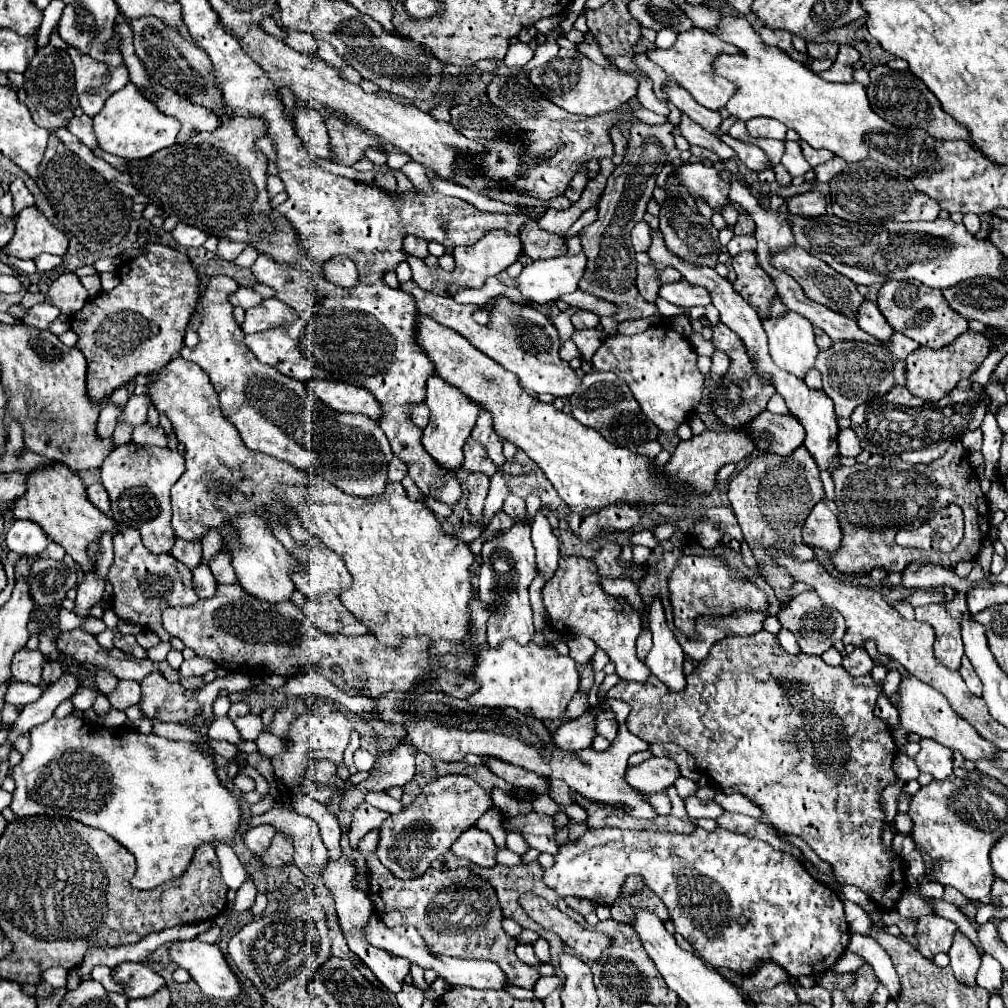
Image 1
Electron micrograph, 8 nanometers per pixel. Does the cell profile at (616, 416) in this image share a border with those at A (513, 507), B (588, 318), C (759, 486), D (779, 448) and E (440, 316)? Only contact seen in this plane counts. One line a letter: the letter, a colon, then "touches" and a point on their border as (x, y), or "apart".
A: apart
B: apart
C: apart
D: apart
E: touches (576, 390)

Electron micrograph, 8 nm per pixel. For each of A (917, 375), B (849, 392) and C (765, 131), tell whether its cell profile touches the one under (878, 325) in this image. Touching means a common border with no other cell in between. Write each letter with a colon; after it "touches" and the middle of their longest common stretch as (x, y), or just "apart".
A: apart
B: touches (887, 340)
C: apart

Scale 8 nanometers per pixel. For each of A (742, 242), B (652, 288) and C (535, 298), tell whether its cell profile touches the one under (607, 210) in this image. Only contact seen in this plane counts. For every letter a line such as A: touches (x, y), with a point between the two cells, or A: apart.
A: apart
B: touches (638, 288)
C: touches (584, 268)

